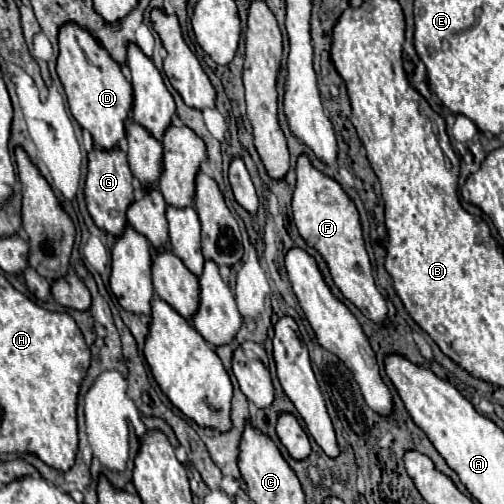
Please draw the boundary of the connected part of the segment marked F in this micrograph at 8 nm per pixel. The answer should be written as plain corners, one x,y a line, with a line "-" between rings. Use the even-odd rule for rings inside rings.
306,153
298,155
296,161
296,189
292,195
292,211
298,233
306,239
310,247
320,251
342,295
352,301
368,319
382,323
388,309
372,277
372,265
364,245
358,209
348,193
342,189
342,185
318,171
310,163
310,157

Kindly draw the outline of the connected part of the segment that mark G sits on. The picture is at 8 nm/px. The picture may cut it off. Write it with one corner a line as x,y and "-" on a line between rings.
94,147
88,153
88,175
86,175
84,195
86,195
88,213
92,215
94,223
112,235
120,235
126,227
126,207
134,201
134,175
128,167
126,153
122,149

